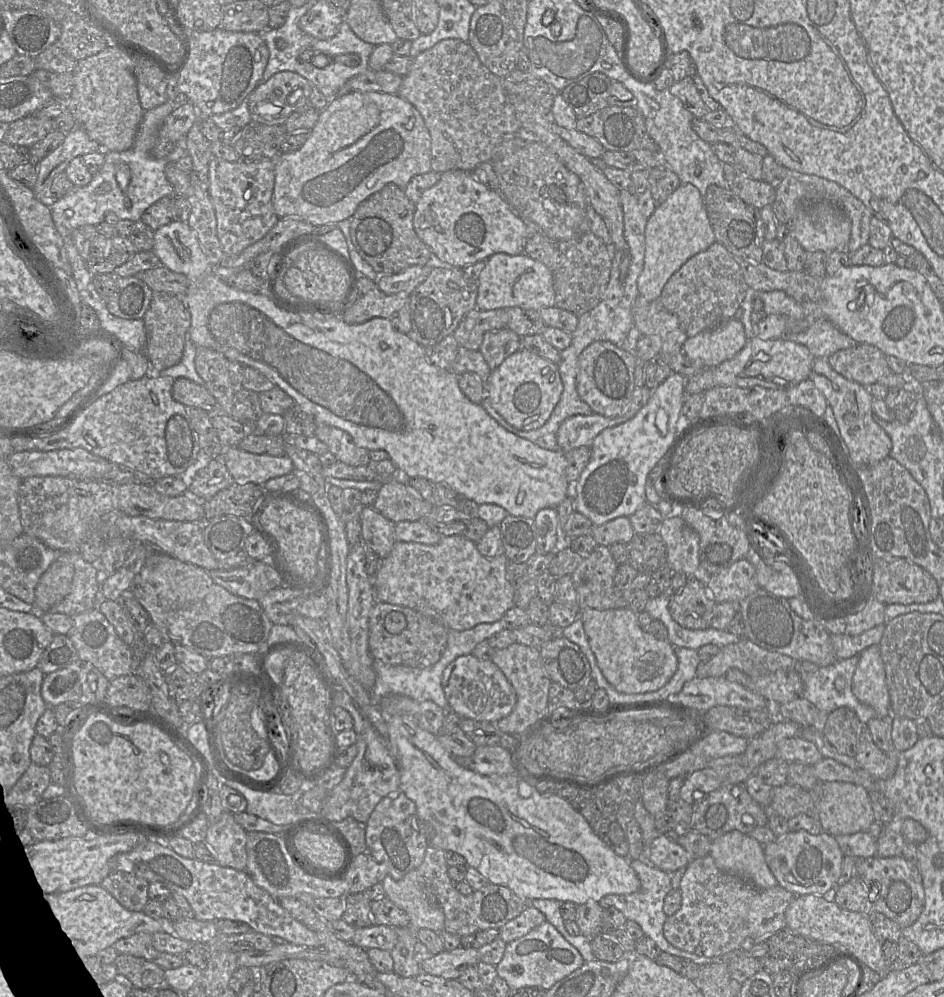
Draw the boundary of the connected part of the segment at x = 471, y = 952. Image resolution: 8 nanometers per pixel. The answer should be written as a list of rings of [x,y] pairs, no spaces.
[[[458,947],[444,950],[420,964],[420,973],[439,976],[445,979],[458,979],[468,967],[480,962],[479,949]]]

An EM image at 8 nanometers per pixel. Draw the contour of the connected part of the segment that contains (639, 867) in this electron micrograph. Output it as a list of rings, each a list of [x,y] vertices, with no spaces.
[[[640,859],[631,860],[630,865],[639,878],[640,890],[626,895],[610,894],[603,897],[599,903],[603,908],[615,907],[622,912],[627,920],[635,921],[639,924],[645,936],[652,938],[662,951],[666,951],[676,956],[686,957],[686,950],[671,943],[665,935],[665,923],[668,919],[668,915],[664,911],[664,901],[667,894],[672,890],[670,874],[657,869],[652,865],[648,865]]]

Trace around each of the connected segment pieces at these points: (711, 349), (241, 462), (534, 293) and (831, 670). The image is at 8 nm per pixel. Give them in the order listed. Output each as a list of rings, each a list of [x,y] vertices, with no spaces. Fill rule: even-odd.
[[[733,318],[694,337],[688,337],[682,346],[690,359],[712,368],[735,357],[746,345],[744,326]]]
[[[238,446],[228,447],[221,456],[222,462],[237,483],[254,483],[263,486],[268,480],[295,470],[287,455],[254,454]]]
[[[525,252],[519,255],[496,253],[486,260],[478,281],[476,309],[480,311],[519,307],[540,310],[555,306],[553,271]]]
[[[855,655],[848,659],[836,660],[826,667],[819,667],[815,672],[800,673],[804,685],[802,697],[816,706],[822,718],[840,707],[855,711],[864,725],[876,717],[874,709],[861,703],[852,692],[852,679],[858,661],[859,655]],[[838,676],[846,680],[842,692],[838,692],[834,686]]]

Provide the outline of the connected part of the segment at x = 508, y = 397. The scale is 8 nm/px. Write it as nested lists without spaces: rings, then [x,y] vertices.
[[[519,349],[508,356],[491,372],[486,383],[486,397],[492,407],[510,425],[524,431],[538,429],[548,421],[562,392],[558,366],[527,349]]]

